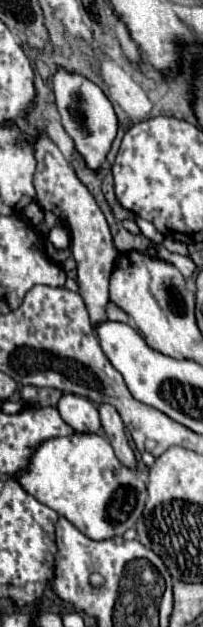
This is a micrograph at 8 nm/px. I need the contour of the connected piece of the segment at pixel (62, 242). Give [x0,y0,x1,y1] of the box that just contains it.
[50,223,70,251]

